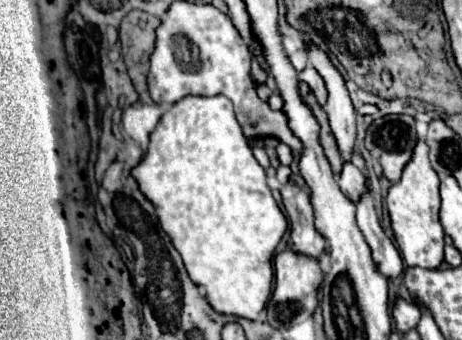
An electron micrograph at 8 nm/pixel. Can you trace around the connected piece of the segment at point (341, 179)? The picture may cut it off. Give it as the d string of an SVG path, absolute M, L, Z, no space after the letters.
M346 161L338 175L338 185L342 193L346 193L346 197L350 197L352 201L358 201L358 193L362 193L362 181L366 181L364 173L350 161Z

